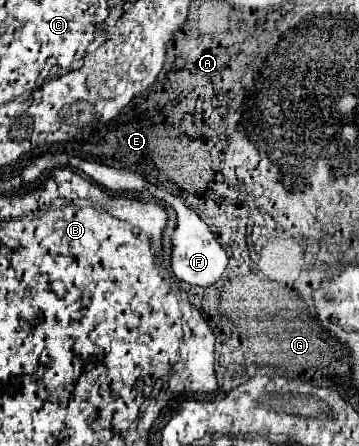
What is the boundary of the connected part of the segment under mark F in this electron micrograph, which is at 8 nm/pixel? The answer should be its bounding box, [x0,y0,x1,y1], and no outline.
[171,197,227,287]

